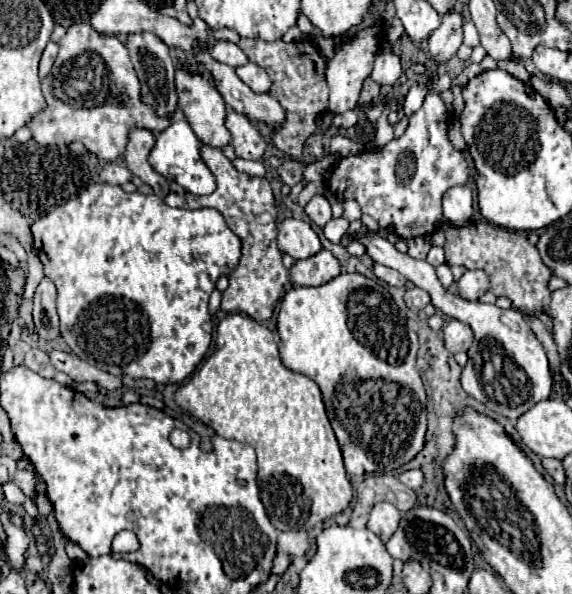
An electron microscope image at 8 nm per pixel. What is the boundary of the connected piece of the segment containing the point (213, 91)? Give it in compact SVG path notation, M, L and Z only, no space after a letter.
M176 69L176 91L178 91L178 107L182 109L182 113L186 115L188 123L192 125L194 133L198 135L198 139L214 149L224 149L230 143L230 133L224 125L226 121L226 105L224 99L220 97L218 89L204 79L204 75L190 75L184 69Z

